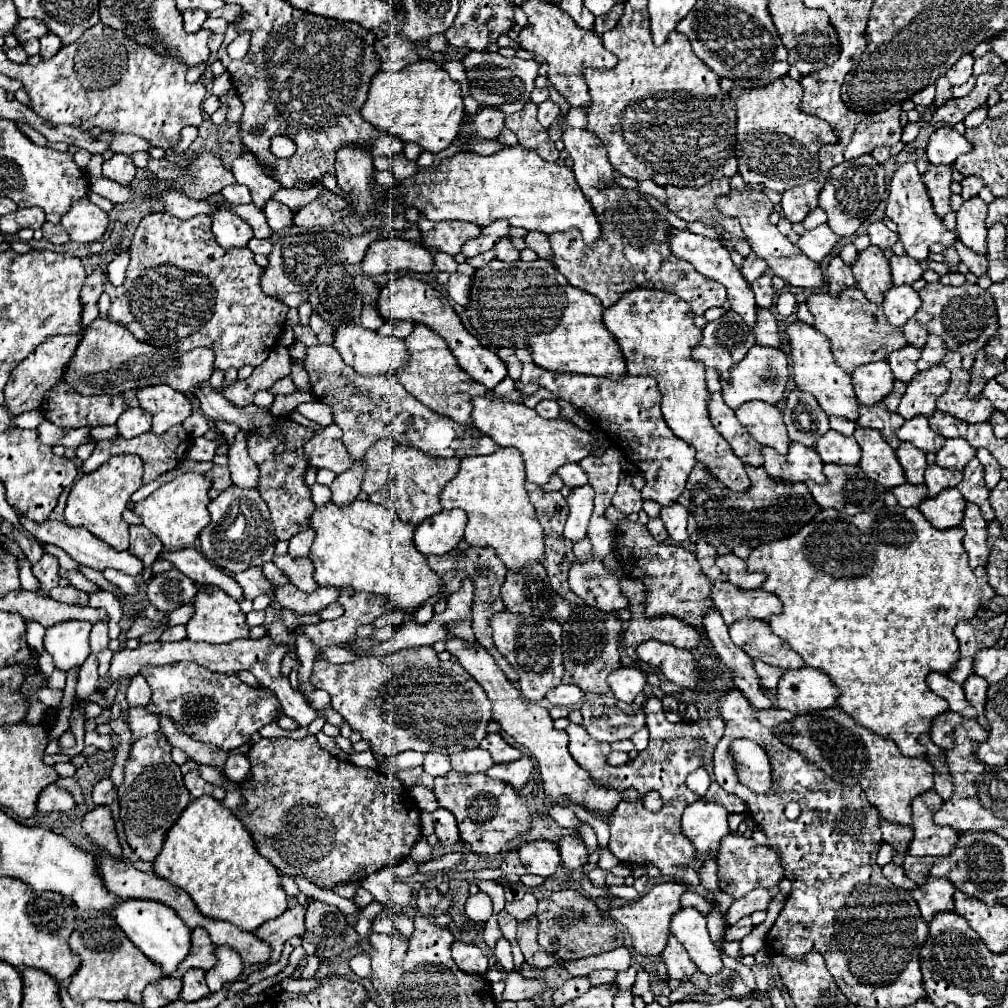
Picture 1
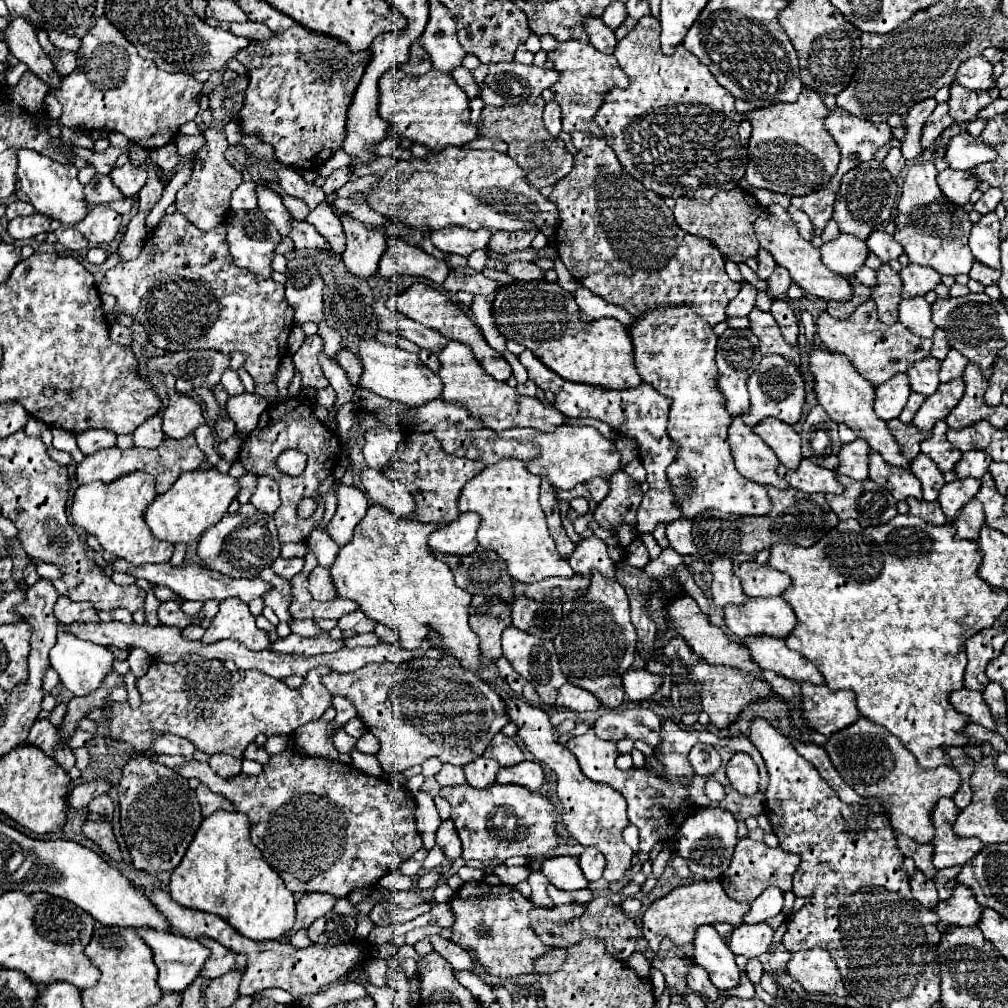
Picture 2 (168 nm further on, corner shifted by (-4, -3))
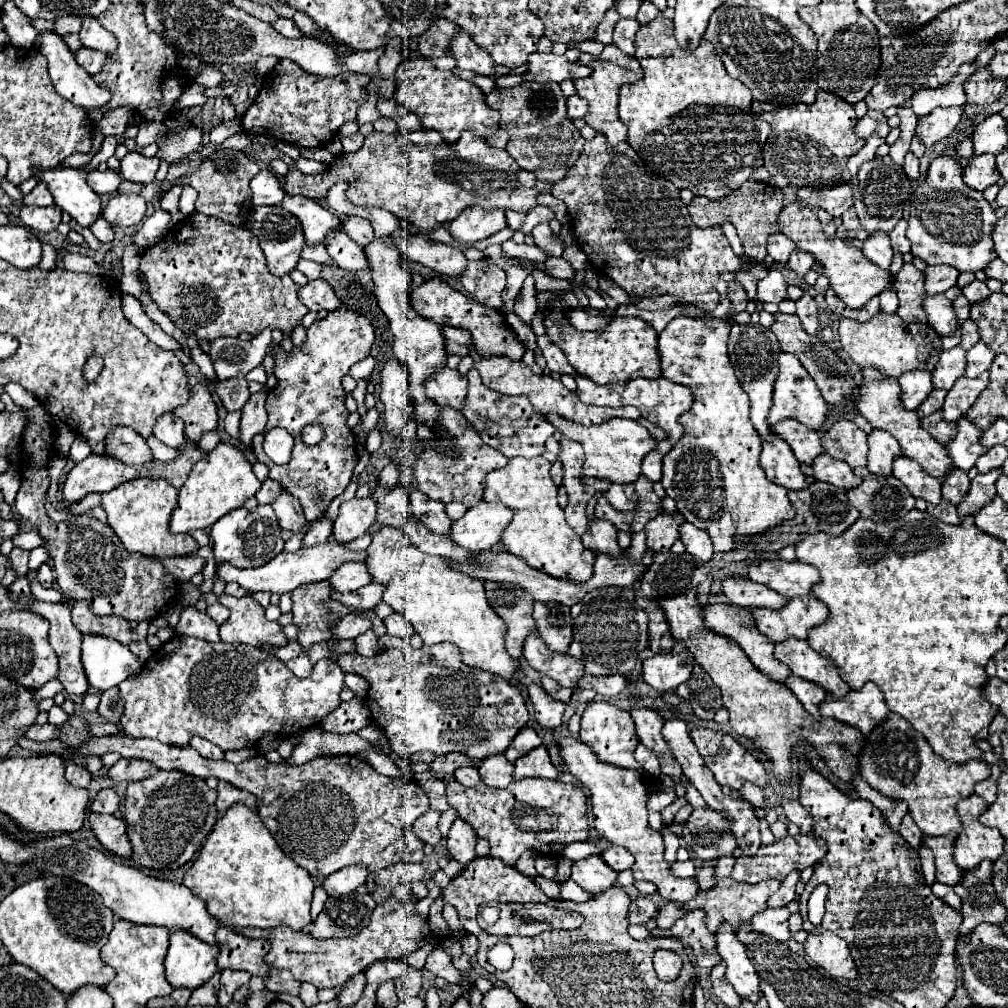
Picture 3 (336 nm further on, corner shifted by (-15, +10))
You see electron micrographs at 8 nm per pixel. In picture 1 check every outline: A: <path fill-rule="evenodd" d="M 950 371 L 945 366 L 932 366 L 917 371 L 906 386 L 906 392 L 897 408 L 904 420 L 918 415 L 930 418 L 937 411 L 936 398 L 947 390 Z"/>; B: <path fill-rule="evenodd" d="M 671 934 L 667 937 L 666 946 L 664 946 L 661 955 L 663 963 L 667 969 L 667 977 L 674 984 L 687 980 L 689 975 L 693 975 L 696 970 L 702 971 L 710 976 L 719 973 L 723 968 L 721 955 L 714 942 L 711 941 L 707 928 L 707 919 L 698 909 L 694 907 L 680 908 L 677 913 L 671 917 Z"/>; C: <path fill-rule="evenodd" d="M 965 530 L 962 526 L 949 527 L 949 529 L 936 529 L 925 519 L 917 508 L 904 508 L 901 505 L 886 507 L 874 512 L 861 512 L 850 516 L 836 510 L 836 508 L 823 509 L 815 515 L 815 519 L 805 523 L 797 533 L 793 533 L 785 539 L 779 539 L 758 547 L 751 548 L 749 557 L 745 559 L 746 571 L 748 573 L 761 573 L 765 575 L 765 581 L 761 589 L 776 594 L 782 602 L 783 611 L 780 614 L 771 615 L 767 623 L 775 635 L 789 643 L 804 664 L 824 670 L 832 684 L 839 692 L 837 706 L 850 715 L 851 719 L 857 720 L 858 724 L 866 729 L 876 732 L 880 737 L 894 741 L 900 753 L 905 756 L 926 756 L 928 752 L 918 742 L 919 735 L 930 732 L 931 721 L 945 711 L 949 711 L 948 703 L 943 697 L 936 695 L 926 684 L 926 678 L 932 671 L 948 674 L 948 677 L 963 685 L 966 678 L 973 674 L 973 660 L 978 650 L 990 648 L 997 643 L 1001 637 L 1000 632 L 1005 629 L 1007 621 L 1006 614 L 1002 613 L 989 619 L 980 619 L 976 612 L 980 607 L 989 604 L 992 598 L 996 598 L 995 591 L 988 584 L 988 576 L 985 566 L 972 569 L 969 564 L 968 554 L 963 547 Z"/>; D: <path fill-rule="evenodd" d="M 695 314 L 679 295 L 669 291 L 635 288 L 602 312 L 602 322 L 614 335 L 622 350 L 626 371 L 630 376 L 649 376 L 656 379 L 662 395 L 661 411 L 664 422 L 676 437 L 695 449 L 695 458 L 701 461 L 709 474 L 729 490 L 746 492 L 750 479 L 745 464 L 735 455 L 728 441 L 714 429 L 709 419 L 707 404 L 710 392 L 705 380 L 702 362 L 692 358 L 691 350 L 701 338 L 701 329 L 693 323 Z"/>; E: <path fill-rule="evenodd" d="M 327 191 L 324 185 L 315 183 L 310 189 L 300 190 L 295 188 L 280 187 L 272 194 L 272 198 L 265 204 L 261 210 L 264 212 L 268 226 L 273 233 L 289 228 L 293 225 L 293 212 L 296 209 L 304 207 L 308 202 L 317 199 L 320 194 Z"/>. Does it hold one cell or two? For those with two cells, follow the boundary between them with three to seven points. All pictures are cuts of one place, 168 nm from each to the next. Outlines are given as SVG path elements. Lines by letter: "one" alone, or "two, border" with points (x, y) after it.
A: one
B: two, border (671, 933), (683, 946), (697, 969)
C: two, border (975, 616), (961, 619), (954, 627), (953, 632), (958, 641), (959, 656), (948, 673)
D: one
E: two, border (271, 198), (285, 204), (293, 211)

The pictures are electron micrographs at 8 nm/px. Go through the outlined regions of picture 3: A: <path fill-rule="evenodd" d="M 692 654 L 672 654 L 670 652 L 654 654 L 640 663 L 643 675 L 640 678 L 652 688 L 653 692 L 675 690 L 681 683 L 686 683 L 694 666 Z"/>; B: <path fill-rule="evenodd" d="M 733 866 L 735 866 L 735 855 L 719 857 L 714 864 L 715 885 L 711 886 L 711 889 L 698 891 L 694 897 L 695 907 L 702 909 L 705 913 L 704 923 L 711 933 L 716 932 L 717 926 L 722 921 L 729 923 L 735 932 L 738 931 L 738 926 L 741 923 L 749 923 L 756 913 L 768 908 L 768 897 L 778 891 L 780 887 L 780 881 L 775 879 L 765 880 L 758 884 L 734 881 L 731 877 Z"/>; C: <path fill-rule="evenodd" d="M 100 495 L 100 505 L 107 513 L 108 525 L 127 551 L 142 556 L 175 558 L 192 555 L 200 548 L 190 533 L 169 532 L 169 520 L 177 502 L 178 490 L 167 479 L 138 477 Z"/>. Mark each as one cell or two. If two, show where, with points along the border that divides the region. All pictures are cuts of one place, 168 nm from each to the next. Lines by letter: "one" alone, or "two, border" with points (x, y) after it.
A: one
B: one
C: one

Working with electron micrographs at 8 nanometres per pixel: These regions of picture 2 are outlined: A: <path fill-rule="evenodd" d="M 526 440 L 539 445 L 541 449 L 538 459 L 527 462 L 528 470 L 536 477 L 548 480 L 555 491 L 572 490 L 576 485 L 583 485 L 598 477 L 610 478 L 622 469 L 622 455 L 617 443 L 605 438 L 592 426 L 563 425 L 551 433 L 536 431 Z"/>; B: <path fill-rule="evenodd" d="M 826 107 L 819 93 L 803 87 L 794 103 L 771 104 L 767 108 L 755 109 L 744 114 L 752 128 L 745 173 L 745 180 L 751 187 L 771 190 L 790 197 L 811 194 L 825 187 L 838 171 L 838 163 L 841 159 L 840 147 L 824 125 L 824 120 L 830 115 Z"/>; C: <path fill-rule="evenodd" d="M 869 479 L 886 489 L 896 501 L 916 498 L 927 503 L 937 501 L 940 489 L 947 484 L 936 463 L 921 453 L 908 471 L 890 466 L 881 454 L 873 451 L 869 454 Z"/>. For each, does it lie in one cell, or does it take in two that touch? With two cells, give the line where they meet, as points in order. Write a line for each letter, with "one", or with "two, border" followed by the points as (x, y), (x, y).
A: one
B: one
C: two, border (911, 470), (911, 473), (920, 483), (923, 500)

